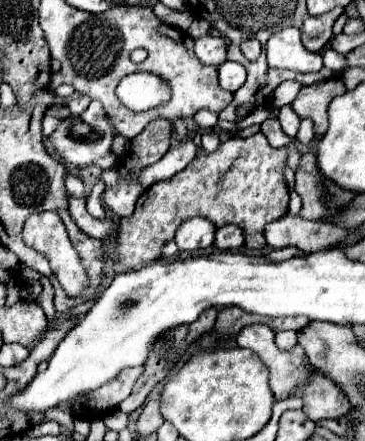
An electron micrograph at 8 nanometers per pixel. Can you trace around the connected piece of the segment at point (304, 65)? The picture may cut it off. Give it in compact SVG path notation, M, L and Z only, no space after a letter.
M295 27L281 29L267 41L267 61L271 67L291 69L299 73L317 73L323 67L319 53L311 53L301 43L301 33Z

